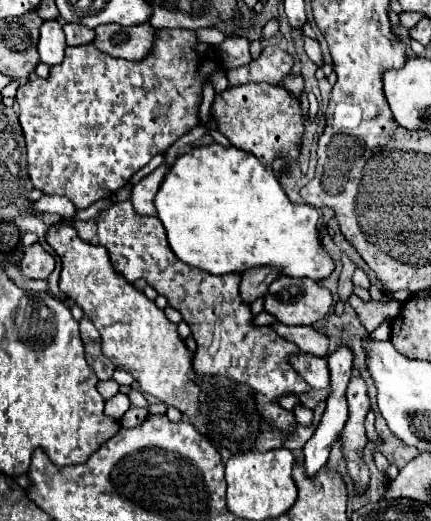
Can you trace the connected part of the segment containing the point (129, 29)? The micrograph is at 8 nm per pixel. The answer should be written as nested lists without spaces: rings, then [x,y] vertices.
[[[102,24],[96,28],[94,46],[100,52],[106,52],[114,58],[124,60],[144,60],[152,52],[156,30],[150,24],[140,26],[120,26],[120,24]]]

